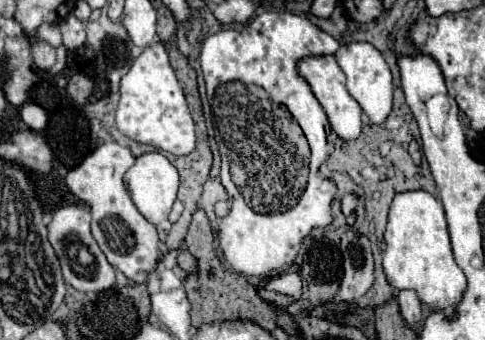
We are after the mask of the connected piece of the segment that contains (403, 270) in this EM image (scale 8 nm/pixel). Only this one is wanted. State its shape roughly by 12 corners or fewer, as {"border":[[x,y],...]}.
{"border":[[429,191],[393,197],[383,269],[447,317],[467,279]]}

